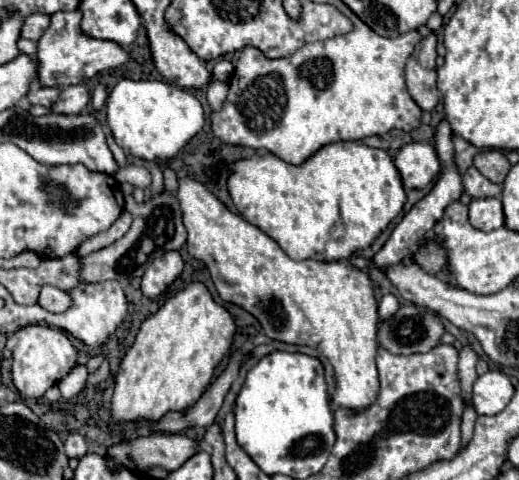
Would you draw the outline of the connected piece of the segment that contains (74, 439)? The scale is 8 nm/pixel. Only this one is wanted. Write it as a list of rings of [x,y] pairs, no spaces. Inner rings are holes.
[[[73,432],[69,434],[69,438],[65,440],[65,452],[69,458],[83,458],[87,454],[87,442],[81,434]]]

